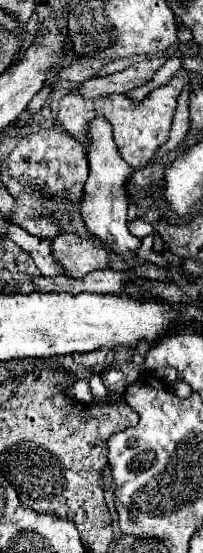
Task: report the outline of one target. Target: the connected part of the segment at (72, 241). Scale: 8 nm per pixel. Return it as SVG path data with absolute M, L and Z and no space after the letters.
M75 232L58 235L52 243L52 253L68 277L84 277L94 269L108 267L106 251L92 241L80 239Z

